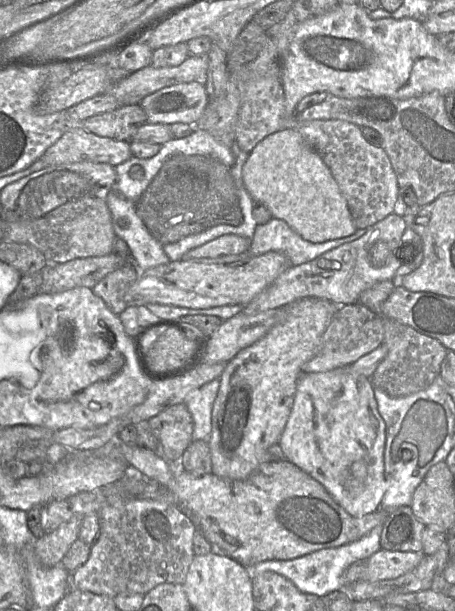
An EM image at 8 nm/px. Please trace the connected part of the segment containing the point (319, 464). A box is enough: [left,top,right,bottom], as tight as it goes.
[279,368,386,517]

